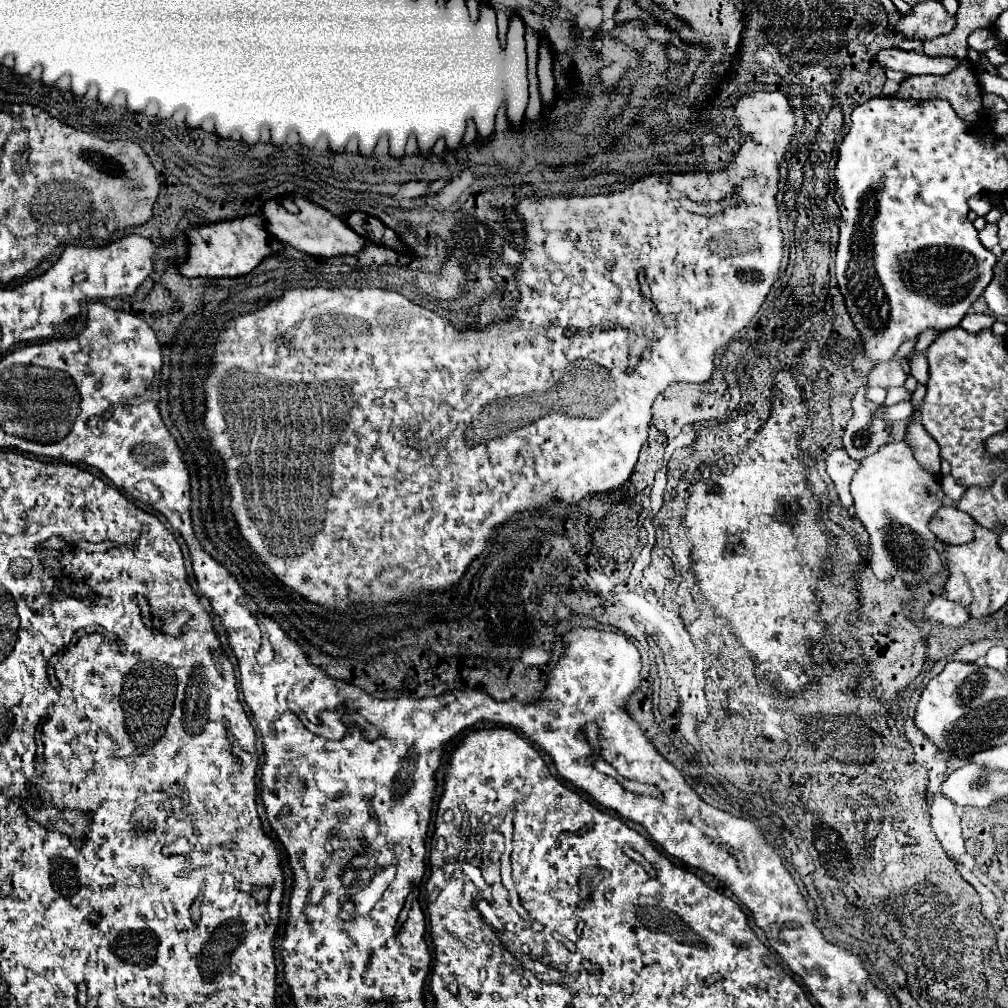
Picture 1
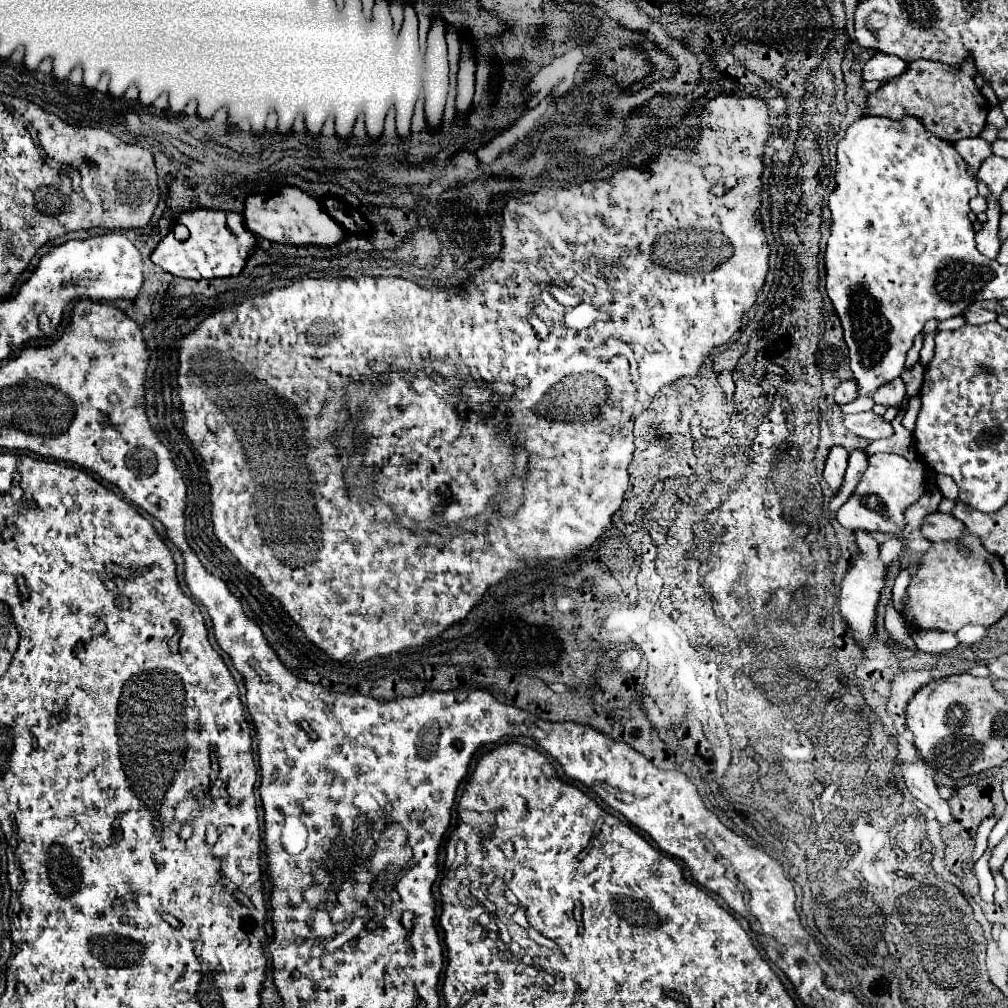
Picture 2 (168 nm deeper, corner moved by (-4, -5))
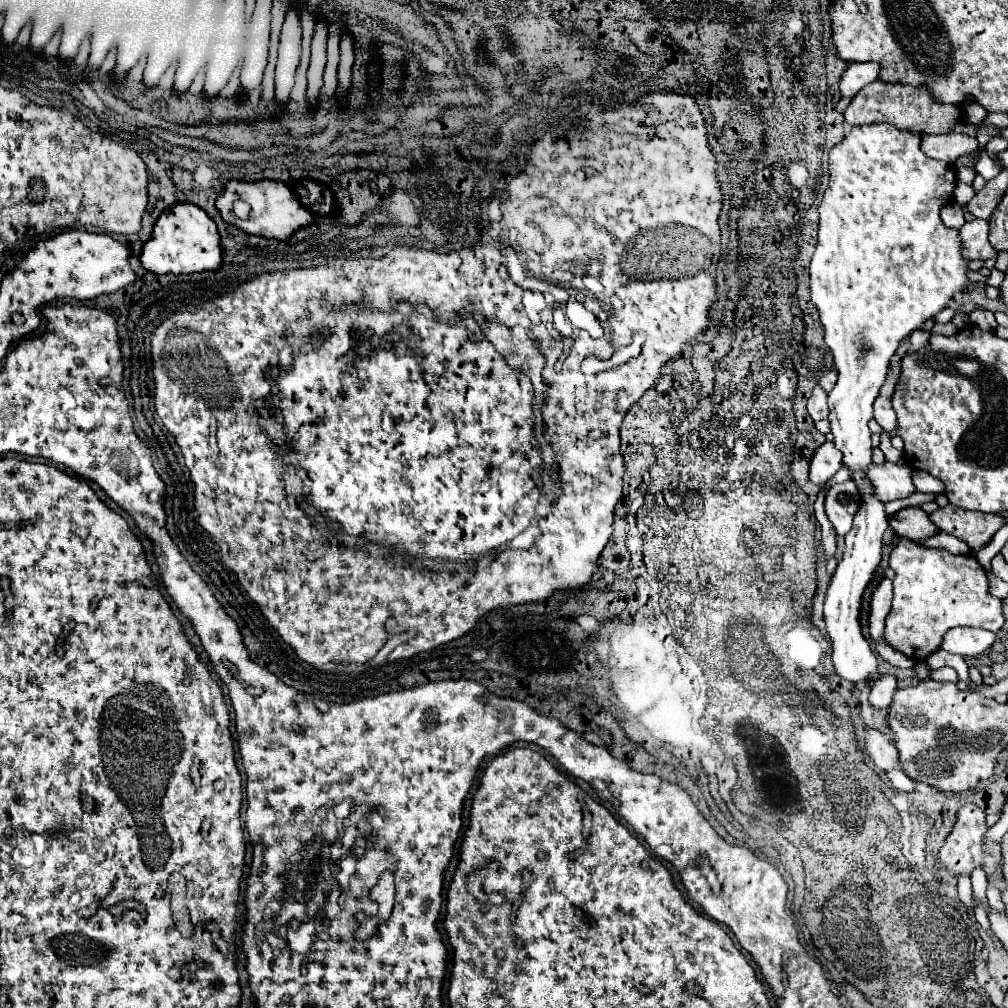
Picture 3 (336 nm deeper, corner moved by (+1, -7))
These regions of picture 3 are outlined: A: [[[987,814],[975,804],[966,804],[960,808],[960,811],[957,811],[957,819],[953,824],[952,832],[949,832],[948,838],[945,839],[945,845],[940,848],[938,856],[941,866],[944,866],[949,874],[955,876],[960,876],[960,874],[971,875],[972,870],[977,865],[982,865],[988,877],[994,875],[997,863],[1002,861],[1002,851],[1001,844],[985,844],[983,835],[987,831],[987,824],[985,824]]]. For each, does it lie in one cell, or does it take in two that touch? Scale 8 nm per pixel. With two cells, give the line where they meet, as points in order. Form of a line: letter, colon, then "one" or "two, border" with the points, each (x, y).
A: one

